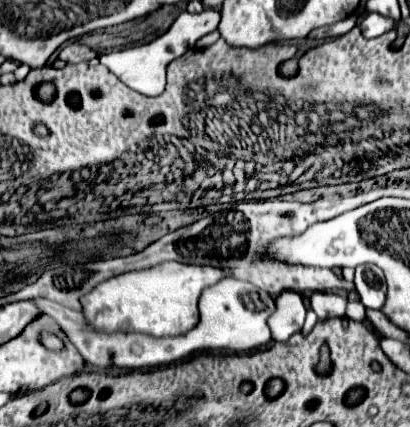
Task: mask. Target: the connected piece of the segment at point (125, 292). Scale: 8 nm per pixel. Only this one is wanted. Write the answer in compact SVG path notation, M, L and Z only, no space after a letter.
M165 262L147 270L113 276L81 298L83 316L97 332L141 332L149 336L181 336L197 320L197 300L209 284L219 282L225 274L211 266L193 266Z

